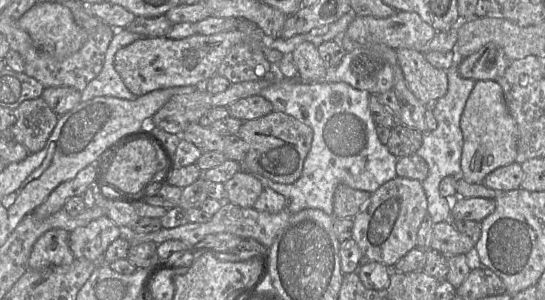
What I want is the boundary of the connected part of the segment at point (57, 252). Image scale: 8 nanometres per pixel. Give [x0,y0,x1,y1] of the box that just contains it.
[29,228,74,269]

